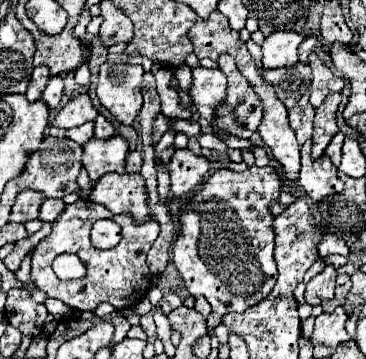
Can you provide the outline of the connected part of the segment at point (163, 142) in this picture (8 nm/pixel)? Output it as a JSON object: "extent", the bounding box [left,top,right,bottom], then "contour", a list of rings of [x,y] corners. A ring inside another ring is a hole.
{"extent":[154,129,176,157],"contour":[[[169,129],[168,131],[166,131],[158,144],[154,147],[156,157],[160,157],[160,152],[173,145],[175,134],[176,131],[174,131],[173,129]]]}

